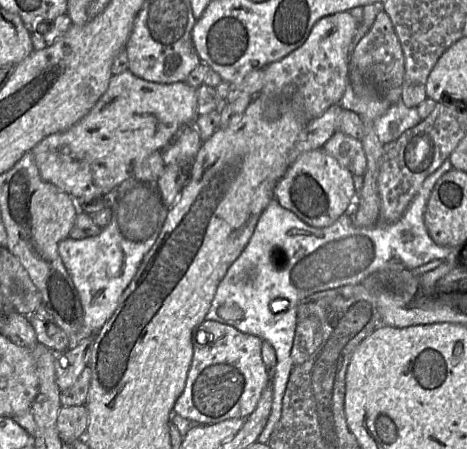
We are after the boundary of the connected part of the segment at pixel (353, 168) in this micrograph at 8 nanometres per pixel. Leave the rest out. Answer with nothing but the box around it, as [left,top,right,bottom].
[322,131,367,175]

